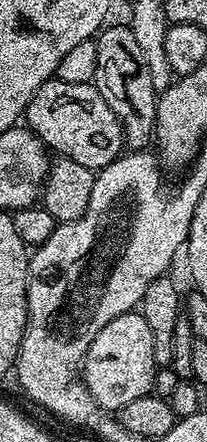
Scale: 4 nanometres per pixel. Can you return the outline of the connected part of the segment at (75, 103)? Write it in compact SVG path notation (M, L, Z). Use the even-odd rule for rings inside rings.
M55 77L46 80L28 103L26 126L41 139L49 152L78 161L78 165L86 165L94 172L99 172L100 168L119 159L126 147L124 126L121 125L120 118L116 116L114 109L110 109L110 105L106 105L106 101L102 101L102 93L98 93L92 83L71 83Z

